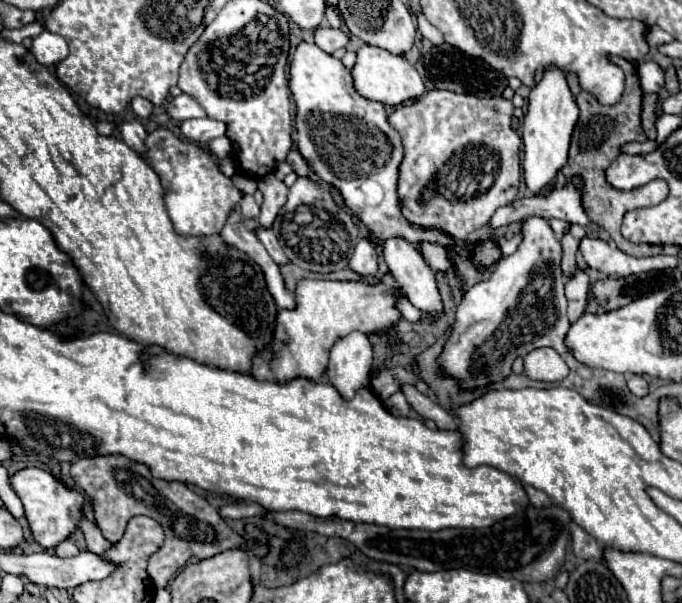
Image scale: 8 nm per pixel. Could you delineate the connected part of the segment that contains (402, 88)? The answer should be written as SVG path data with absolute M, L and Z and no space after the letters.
M362 45L356 51L356 65L352 69L352 81L354 81L354 89L362 97L366 97L370 101L378 101L382 105L390 105L390 107L396 107L396 105L410 101L410 99L418 99L426 91L422 77L406 61L406 57L402 57L402 55L396 57L384 49L370 47L370 45Z

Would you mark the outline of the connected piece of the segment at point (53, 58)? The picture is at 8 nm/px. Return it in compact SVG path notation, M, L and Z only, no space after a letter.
M42 31L34 43L32 43L32 55L36 57L36 61L44 67L52 67L58 61L68 57L68 43L64 41L64 37L50 33L50 31Z

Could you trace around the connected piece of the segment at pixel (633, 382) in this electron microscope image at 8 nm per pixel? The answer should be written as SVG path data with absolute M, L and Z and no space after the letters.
M628 373L628 375L626 375L626 381L628 381L628 387L630 387L630 391L632 391L634 395L644 397L644 395L648 393L648 383L646 383L646 379L644 379L644 377Z

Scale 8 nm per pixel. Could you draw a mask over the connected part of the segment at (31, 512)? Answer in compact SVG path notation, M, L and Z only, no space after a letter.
M28 467L28 469L16 471L14 475L10 475L10 487L14 489L14 493L20 497L22 505L24 505L24 513L26 513L34 539L44 549L56 547L70 533L74 533L74 529L78 529L84 497L76 489L66 487L64 483L56 481L50 471L44 471L38 467Z

